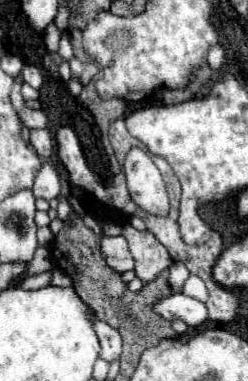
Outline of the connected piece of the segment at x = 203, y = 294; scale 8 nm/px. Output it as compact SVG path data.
M189 275L189 279L185 281L185 287L183 287L183 293L187 297L195 297L199 301L207 301L207 297L209 297L205 283L199 277L195 277L195 275Z

